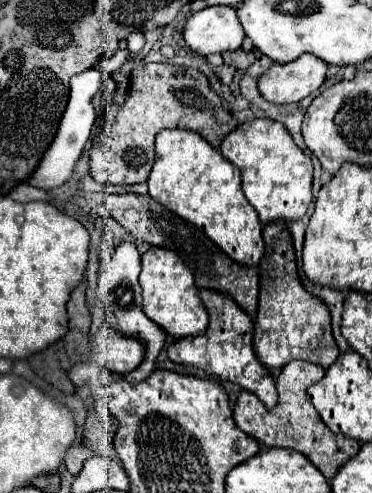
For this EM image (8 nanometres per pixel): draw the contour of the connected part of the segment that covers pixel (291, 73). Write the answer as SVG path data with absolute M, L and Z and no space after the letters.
M304 53L290 63L274 63L258 81L264 99L272 103L296 103L320 89L328 65L316 55Z

